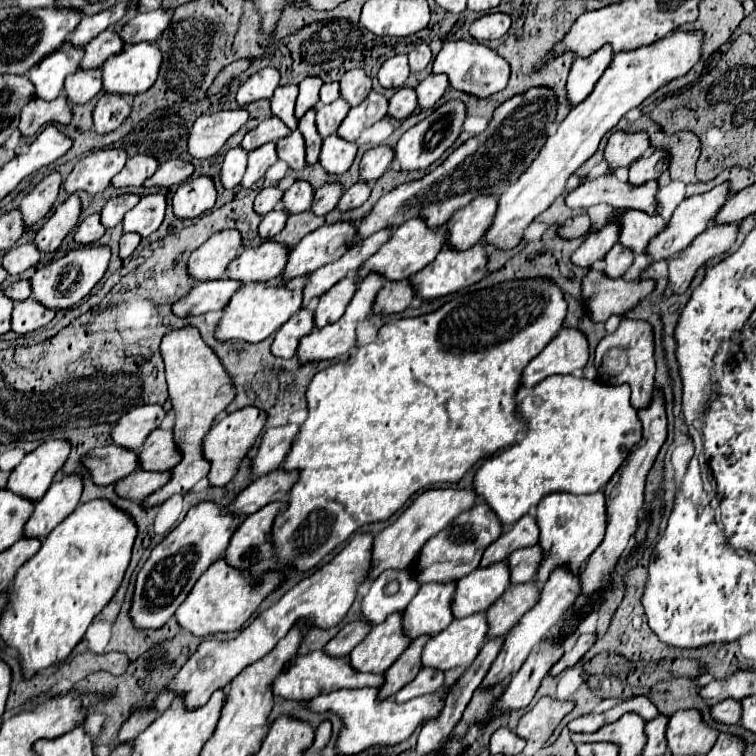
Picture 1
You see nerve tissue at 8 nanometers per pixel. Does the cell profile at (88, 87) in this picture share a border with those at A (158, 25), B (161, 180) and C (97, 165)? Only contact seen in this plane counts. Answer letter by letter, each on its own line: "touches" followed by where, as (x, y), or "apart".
A: apart
B: apart
C: apart

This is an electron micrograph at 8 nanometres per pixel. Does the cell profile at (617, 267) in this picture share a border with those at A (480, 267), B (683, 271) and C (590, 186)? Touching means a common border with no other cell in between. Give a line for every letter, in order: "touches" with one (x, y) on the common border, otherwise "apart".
A: apart
B: apart
C: apart

